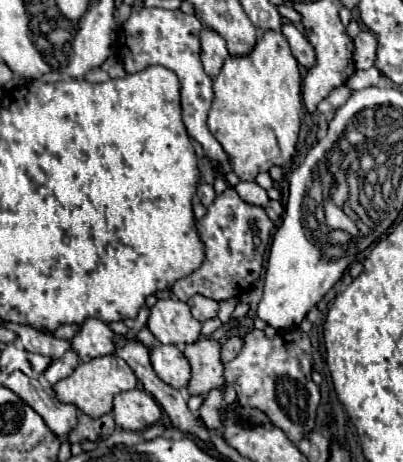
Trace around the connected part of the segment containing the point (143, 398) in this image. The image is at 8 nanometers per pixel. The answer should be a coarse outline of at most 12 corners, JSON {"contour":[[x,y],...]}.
{"contour":[[145,390],[113,398],[113,418],[123,430],[145,430],[161,406]]}

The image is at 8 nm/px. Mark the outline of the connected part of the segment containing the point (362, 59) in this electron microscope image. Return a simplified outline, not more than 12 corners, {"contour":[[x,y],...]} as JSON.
{"contour":[[363,30],[355,40],[355,66],[367,70],[375,64],[377,38]]}

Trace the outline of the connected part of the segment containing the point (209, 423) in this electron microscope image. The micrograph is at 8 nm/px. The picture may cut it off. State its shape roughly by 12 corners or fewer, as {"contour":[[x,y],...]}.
{"contour":[[213,388],[199,408],[209,432],[221,432],[221,398]]}

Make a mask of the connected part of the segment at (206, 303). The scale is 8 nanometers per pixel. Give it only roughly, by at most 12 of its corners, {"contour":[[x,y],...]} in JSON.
{"contour":[[193,296],[191,314],[205,322],[217,318],[219,304],[205,296]]}

